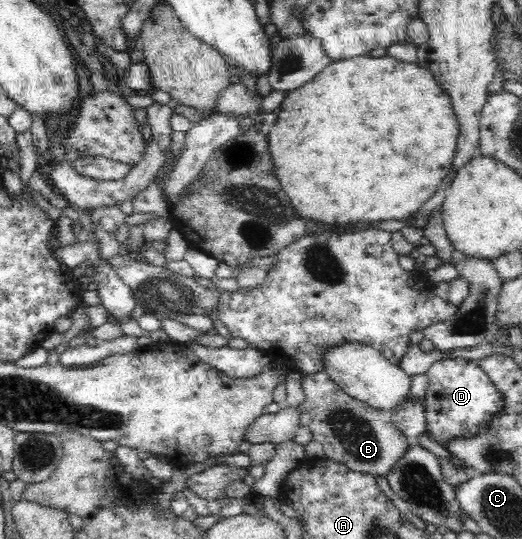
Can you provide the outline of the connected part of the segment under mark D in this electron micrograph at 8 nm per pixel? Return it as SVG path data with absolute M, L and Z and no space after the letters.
M460 357L444 358L434 362L428 370L428 383L425 396L425 429L432 438L444 444L452 437L470 437L483 433L494 420L494 416L503 412L503 398L495 383L480 368L478 361L470 361Z

